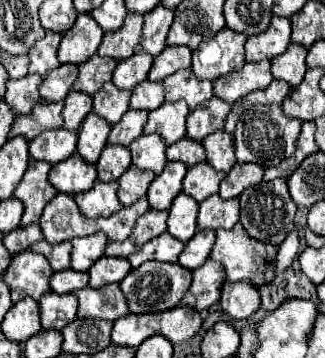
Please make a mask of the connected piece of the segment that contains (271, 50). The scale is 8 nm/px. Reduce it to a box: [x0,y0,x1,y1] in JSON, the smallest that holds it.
[246,17,290,61]

